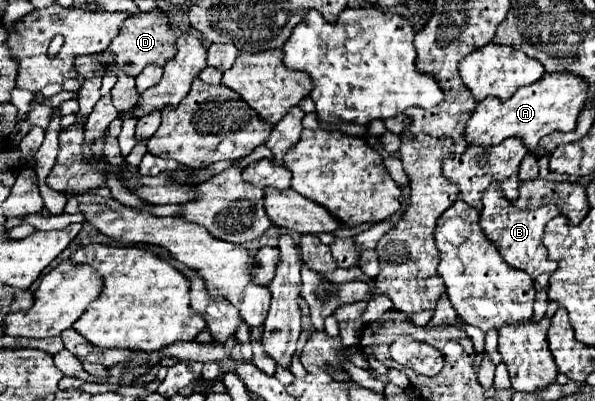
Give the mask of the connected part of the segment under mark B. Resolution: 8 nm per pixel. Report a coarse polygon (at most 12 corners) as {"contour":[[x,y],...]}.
{"contour":[[489,186],[479,224],[509,266],[555,270],[541,242],[555,204],[519,210]]}

